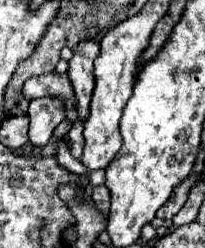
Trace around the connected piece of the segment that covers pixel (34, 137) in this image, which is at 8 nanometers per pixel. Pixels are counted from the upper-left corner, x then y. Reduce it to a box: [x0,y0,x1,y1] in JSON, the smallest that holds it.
[27,97,65,147]

